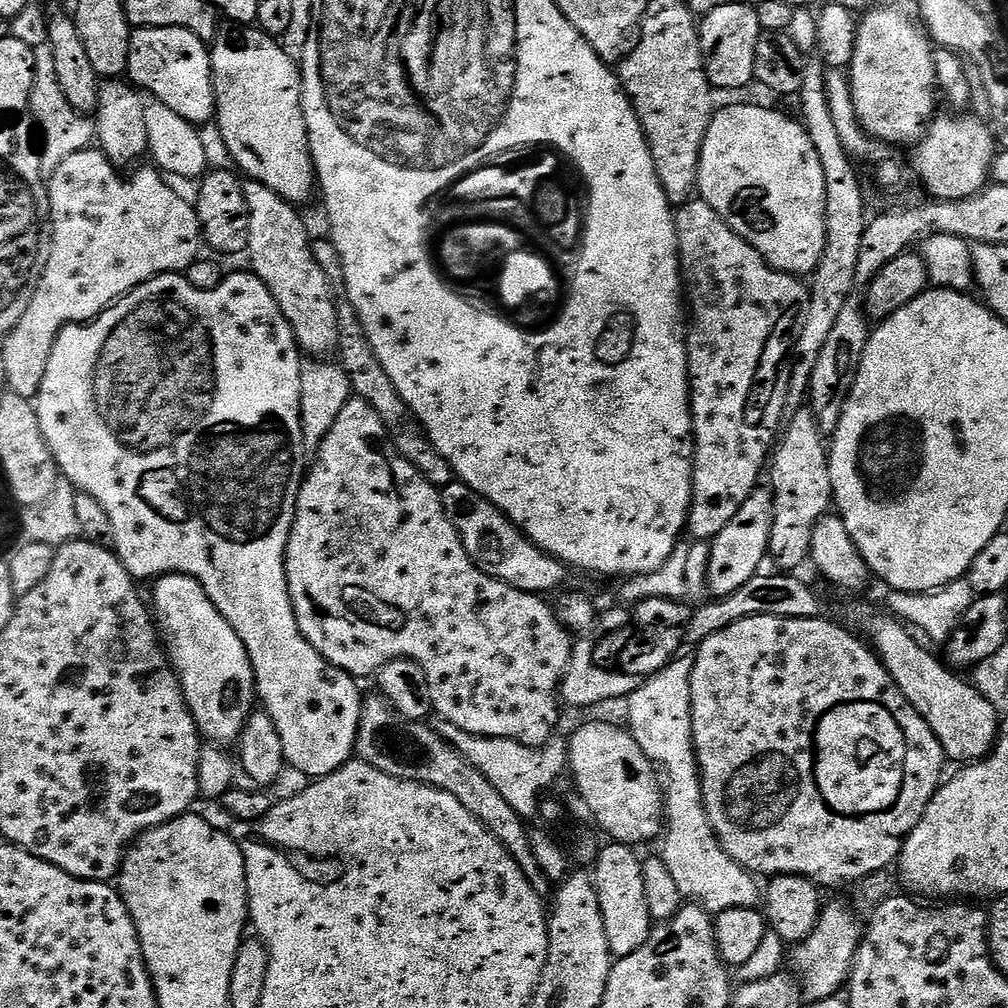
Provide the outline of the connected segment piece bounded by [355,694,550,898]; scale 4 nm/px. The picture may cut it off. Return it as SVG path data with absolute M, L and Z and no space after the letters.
M373 694L369 700L367 697L363 701L360 709L355 755L371 768L382 770L382 774L390 774L395 780L412 780L446 794L454 794L454 798L462 802L472 818L505 848L514 862L518 862L522 874L526 874L536 893L541 898L549 895L548 880L534 859L534 850L530 850L529 825L525 817L518 815L514 806L510 806L510 802L506 802L506 798L502 798L502 794L490 786L486 774L482 774L482 770L474 770L474 766L470 766L470 762L466 762L466 758L462 758L462 754L458 754L458 750L454 750L446 738L433 730L431 723L404 720L396 715L383 696Z

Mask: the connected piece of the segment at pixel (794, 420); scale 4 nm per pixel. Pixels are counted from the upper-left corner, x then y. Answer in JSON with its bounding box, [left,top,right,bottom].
[768,410,834,570]

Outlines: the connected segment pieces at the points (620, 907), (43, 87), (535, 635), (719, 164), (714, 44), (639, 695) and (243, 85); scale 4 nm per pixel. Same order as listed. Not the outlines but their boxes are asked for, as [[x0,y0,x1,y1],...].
[[594,842,654,958],[30,43,94,174],[284,398,573,748],[696,105,826,278],[698,2,762,89],[626,655,762,914],[210,23,317,206]]

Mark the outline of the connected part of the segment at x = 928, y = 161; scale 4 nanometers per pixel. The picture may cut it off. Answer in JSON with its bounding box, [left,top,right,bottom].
[911,114,998,200]

